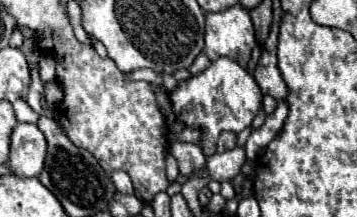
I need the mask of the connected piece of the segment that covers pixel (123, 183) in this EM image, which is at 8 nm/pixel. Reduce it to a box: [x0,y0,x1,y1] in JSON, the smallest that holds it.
[109,171,133,195]

